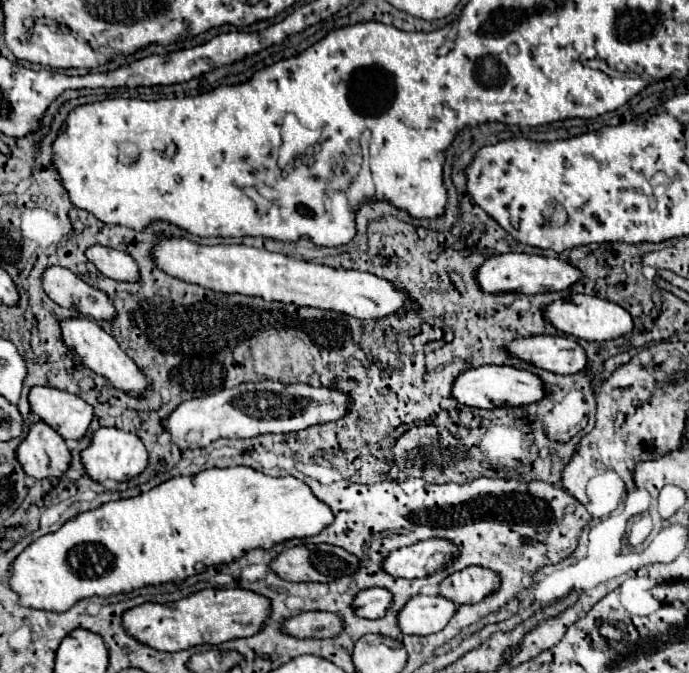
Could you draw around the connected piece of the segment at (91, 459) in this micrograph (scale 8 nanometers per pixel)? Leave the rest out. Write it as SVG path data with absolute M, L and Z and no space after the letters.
M99 428L93 434L91 446L81 452L81 460L83 460L87 474L95 482L105 482L105 480L125 482L125 480L139 476L147 468L149 454L147 454L147 448L143 446L143 442L139 440L139 436L135 436L131 432L123 432L119 428Z

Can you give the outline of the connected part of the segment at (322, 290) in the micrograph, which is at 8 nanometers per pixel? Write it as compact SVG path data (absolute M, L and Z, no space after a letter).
M161 238L153 250L155 264L183 282L191 282L213 292L259 296L273 302L291 302L297 306L313 306L321 310L341 312L359 320L379 320L389 314L407 314L417 310L407 290L399 290L393 282L371 272L337 270L313 262L297 260L285 254L273 254L251 246L199 246L185 238Z

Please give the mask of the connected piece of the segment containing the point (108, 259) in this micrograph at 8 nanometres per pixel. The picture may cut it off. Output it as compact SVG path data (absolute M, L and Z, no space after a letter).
M91 246L87 250L87 258L107 278L113 278L117 282L137 282L137 280L141 280L137 262L125 252L105 248L105 246Z

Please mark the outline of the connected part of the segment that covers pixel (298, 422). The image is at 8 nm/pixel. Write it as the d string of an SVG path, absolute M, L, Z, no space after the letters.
M273 380L243 382L213 396L183 402L165 420L171 440L181 448L203 448L217 438L255 438L259 434L299 432L315 424L339 420L349 414L349 396L335 388L315 388L309 384L281 384Z

